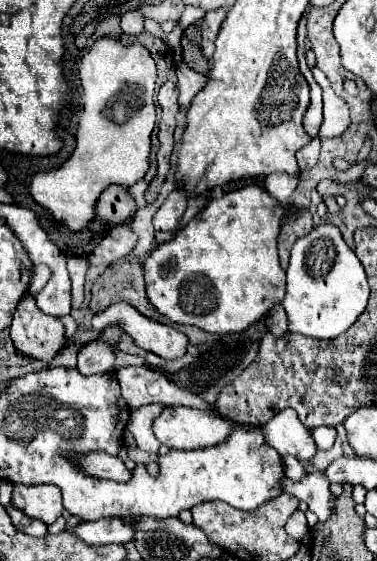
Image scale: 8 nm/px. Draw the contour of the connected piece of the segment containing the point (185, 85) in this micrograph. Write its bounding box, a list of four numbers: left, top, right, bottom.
[178,63,206,121]

